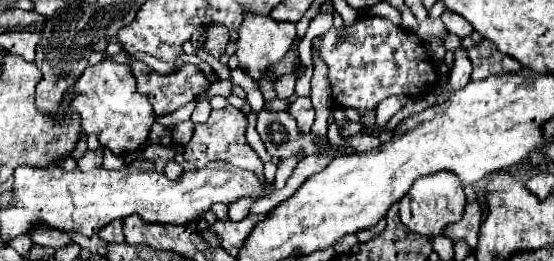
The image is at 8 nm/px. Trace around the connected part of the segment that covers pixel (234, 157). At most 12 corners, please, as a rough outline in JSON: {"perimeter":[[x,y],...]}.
{"perimeter":[[237,108],[211,110],[195,124],[183,156],[197,168],[213,160],[263,178]]}

